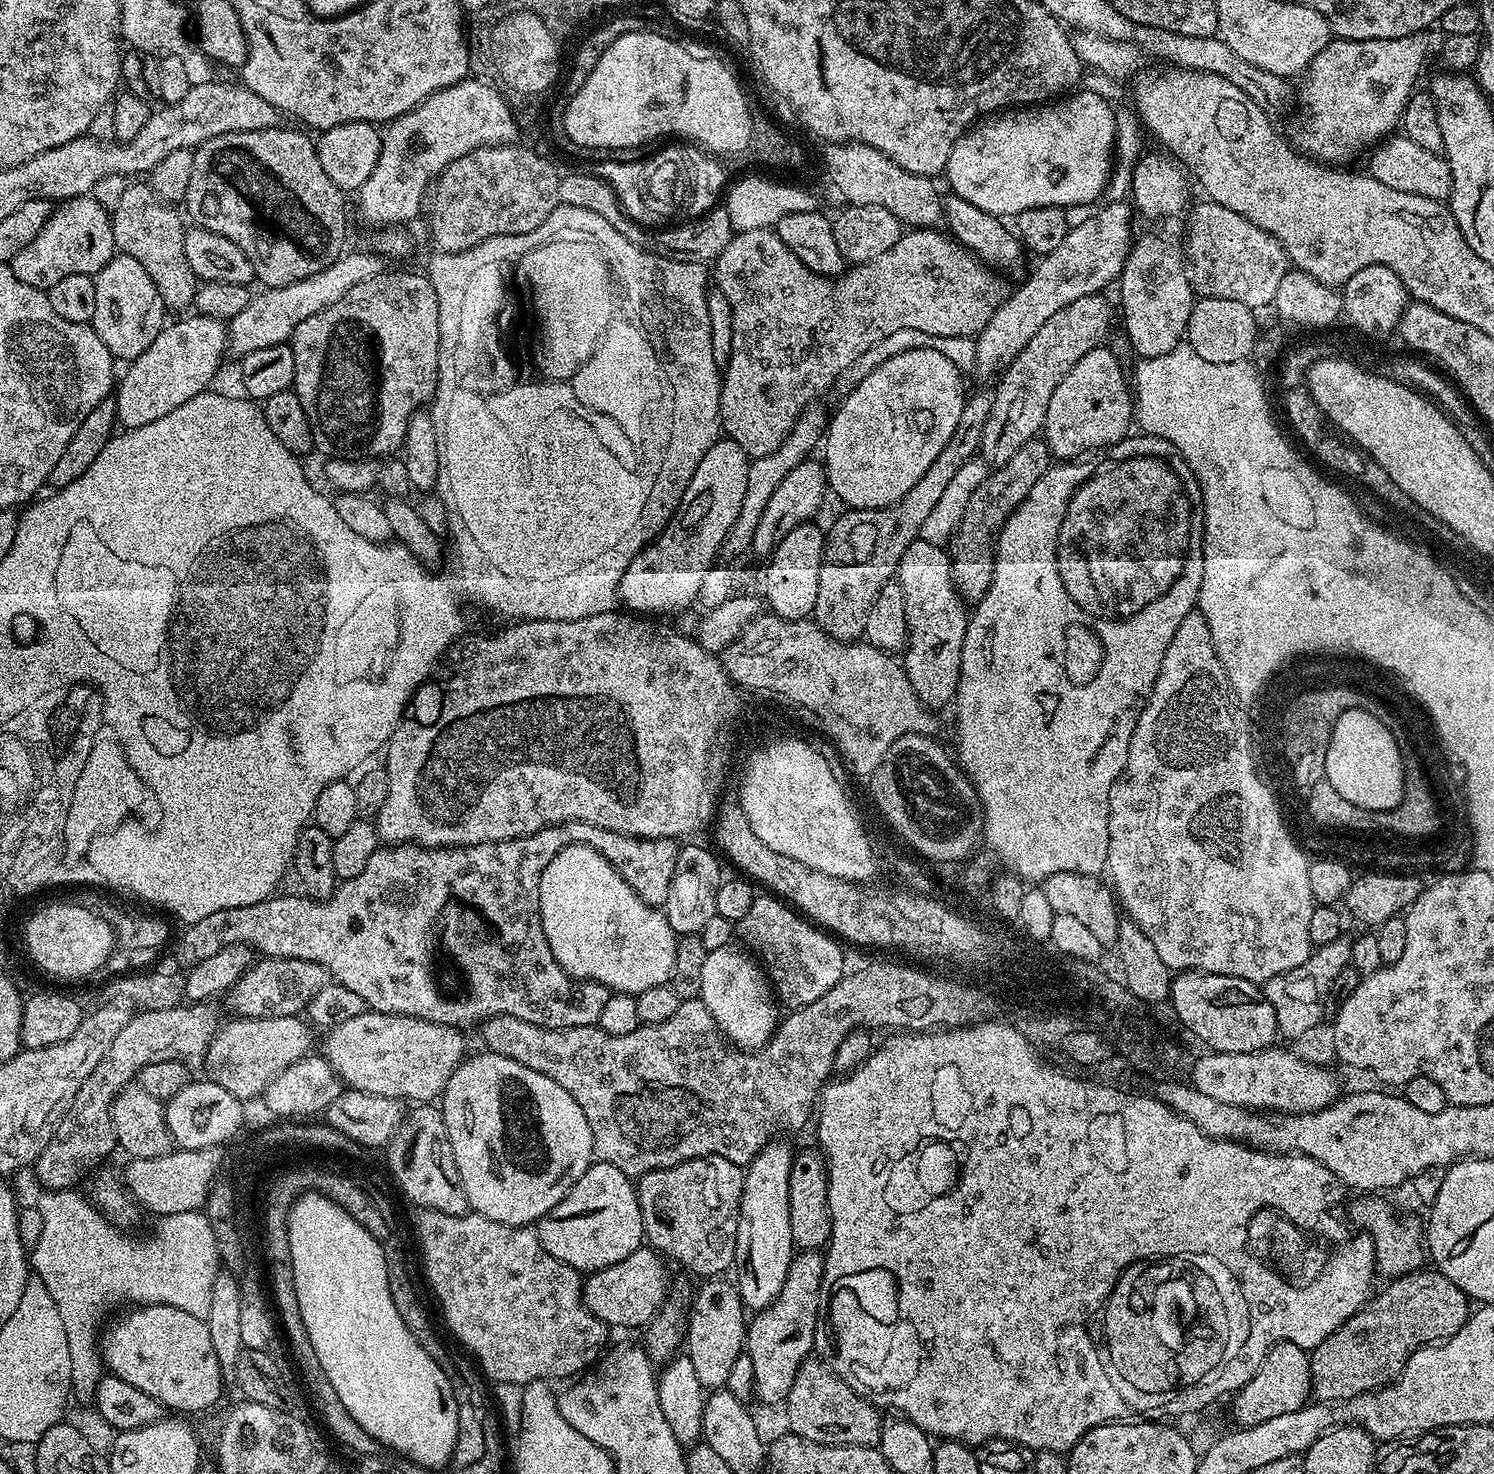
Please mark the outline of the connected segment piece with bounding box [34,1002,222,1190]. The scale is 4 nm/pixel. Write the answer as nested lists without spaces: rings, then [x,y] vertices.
[[[184,1002],[166,1010],[150,1010],[149,1012],[140,1010],[133,1015],[130,1022],[126,1022],[126,1026],[122,1026],[122,1030],[114,1038],[114,1042],[110,1042],[110,1050],[106,1050],[106,1054],[102,1054],[102,1062],[98,1062],[98,1066],[94,1066],[94,1070],[90,1070],[90,1078],[86,1078],[86,1082],[82,1082],[82,1090],[78,1090],[75,1100],[63,1109],[56,1133],[50,1136],[44,1145],[42,1154],[36,1159],[34,1175],[45,1189],[75,1189],[76,1183],[83,1178],[87,1168],[102,1163],[112,1151],[114,1153],[117,1151],[118,1145],[112,1125],[112,1103],[121,1090],[135,1081],[142,1066],[146,1066],[150,1062],[170,1062],[171,1060],[203,1061],[211,1040],[222,1027],[222,1019],[220,1020],[214,1005],[215,1003],[212,1002]]]

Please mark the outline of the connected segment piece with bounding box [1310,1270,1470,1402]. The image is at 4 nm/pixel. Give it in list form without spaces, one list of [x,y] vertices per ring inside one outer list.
[[[1435,1270],[1412,1272],[1408,1276],[1398,1276],[1387,1281],[1384,1289],[1377,1291],[1364,1307],[1355,1312],[1350,1319],[1342,1322],[1326,1342],[1311,1349],[1312,1396],[1320,1402],[1339,1402],[1349,1400],[1363,1392],[1374,1392],[1392,1383],[1413,1352],[1426,1344],[1448,1340],[1467,1322],[1470,1315],[1470,1301],[1465,1292],[1450,1278]]]

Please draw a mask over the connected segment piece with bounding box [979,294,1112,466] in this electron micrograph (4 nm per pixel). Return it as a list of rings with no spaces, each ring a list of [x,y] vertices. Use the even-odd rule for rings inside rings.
[[[1097,294],[1078,298],[1078,302],[1070,302],[1070,306],[1062,306],[1058,314],[1046,318],[1046,322],[1038,326],[1038,334],[1026,342],[1026,346],[1004,369],[998,380],[1000,385],[995,385],[994,406],[990,410],[990,418],[986,418],[980,439],[979,455],[985,464],[999,466],[1010,462],[1023,444],[1037,439],[1044,426],[1046,406],[1050,406],[1050,397],[1058,382],[1070,374],[1078,358],[1090,354],[1090,350],[1107,341],[1104,339],[1112,324],[1112,308],[1104,298]]]

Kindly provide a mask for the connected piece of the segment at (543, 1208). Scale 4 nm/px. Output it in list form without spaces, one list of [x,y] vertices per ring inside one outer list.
[[[487,1050],[471,1056],[461,1060],[454,1074],[450,1074],[438,1100],[440,1117],[450,1138],[450,1150],[454,1150],[454,1162],[466,1190],[468,1207],[477,1216],[485,1216],[511,1228],[535,1225],[562,1202],[564,1195],[594,1162],[590,1122],[586,1122],[582,1106],[578,1106],[558,1082],[546,1078],[546,1074],[538,1074],[538,1070],[530,1070],[530,1066],[514,1062],[514,1058],[502,1058],[502,1054]]]

